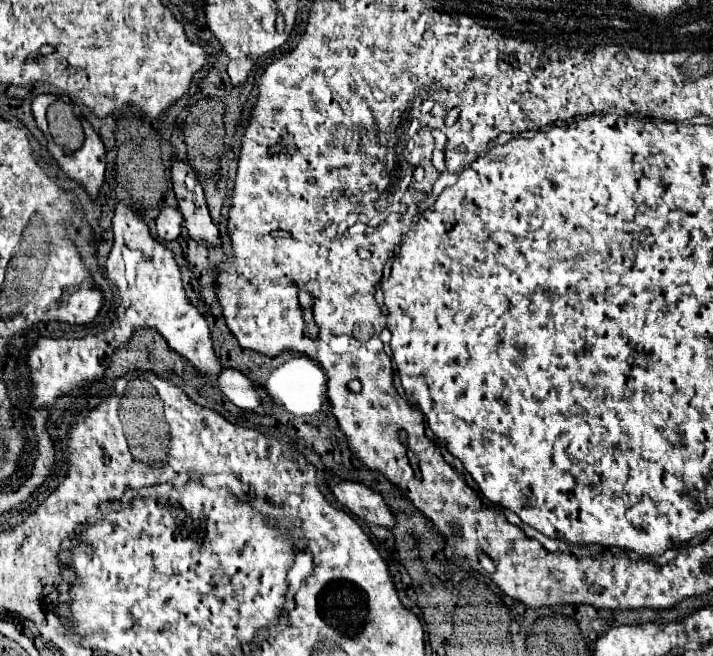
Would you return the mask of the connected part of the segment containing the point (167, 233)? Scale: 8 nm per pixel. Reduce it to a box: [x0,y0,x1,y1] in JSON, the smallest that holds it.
[156,206,184,240]

